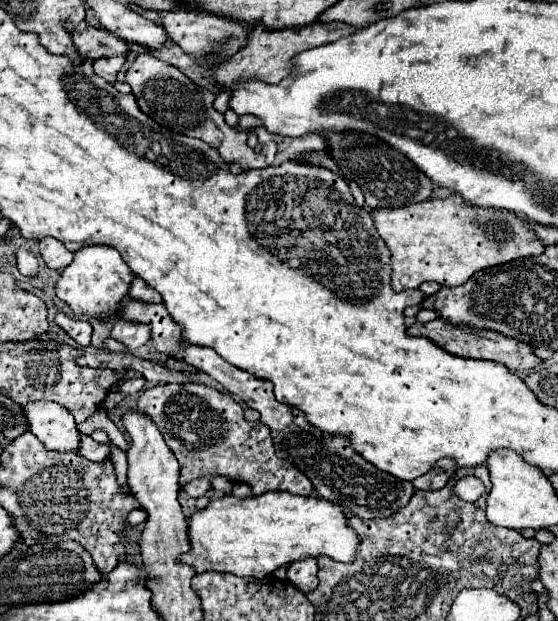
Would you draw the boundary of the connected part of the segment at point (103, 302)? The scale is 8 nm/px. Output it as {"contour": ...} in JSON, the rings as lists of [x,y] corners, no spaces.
{"contour":[[[90,245],[74,253],[74,261],[62,271],[56,283],[56,295],[60,301],[70,305],[76,315],[110,321],[118,315],[122,297],[128,295],[134,275],[122,261],[120,253],[106,245]]]}

